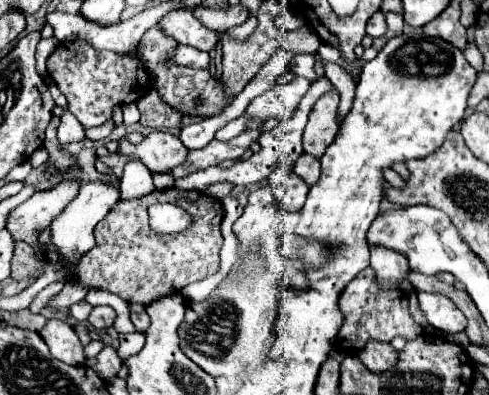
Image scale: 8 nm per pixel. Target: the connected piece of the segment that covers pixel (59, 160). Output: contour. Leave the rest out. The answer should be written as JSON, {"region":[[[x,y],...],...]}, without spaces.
{"region":[[[52,117],[50,125],[48,125],[48,129],[46,129],[44,147],[48,149],[48,153],[50,153],[50,161],[52,161],[52,165],[50,165],[50,169],[48,169],[48,171],[54,171],[54,169],[64,171],[64,169],[68,169],[68,167],[74,163],[74,159],[72,159],[66,151],[62,151],[60,143],[58,143],[58,139],[56,139],[58,121],[60,121],[60,117]]]}

